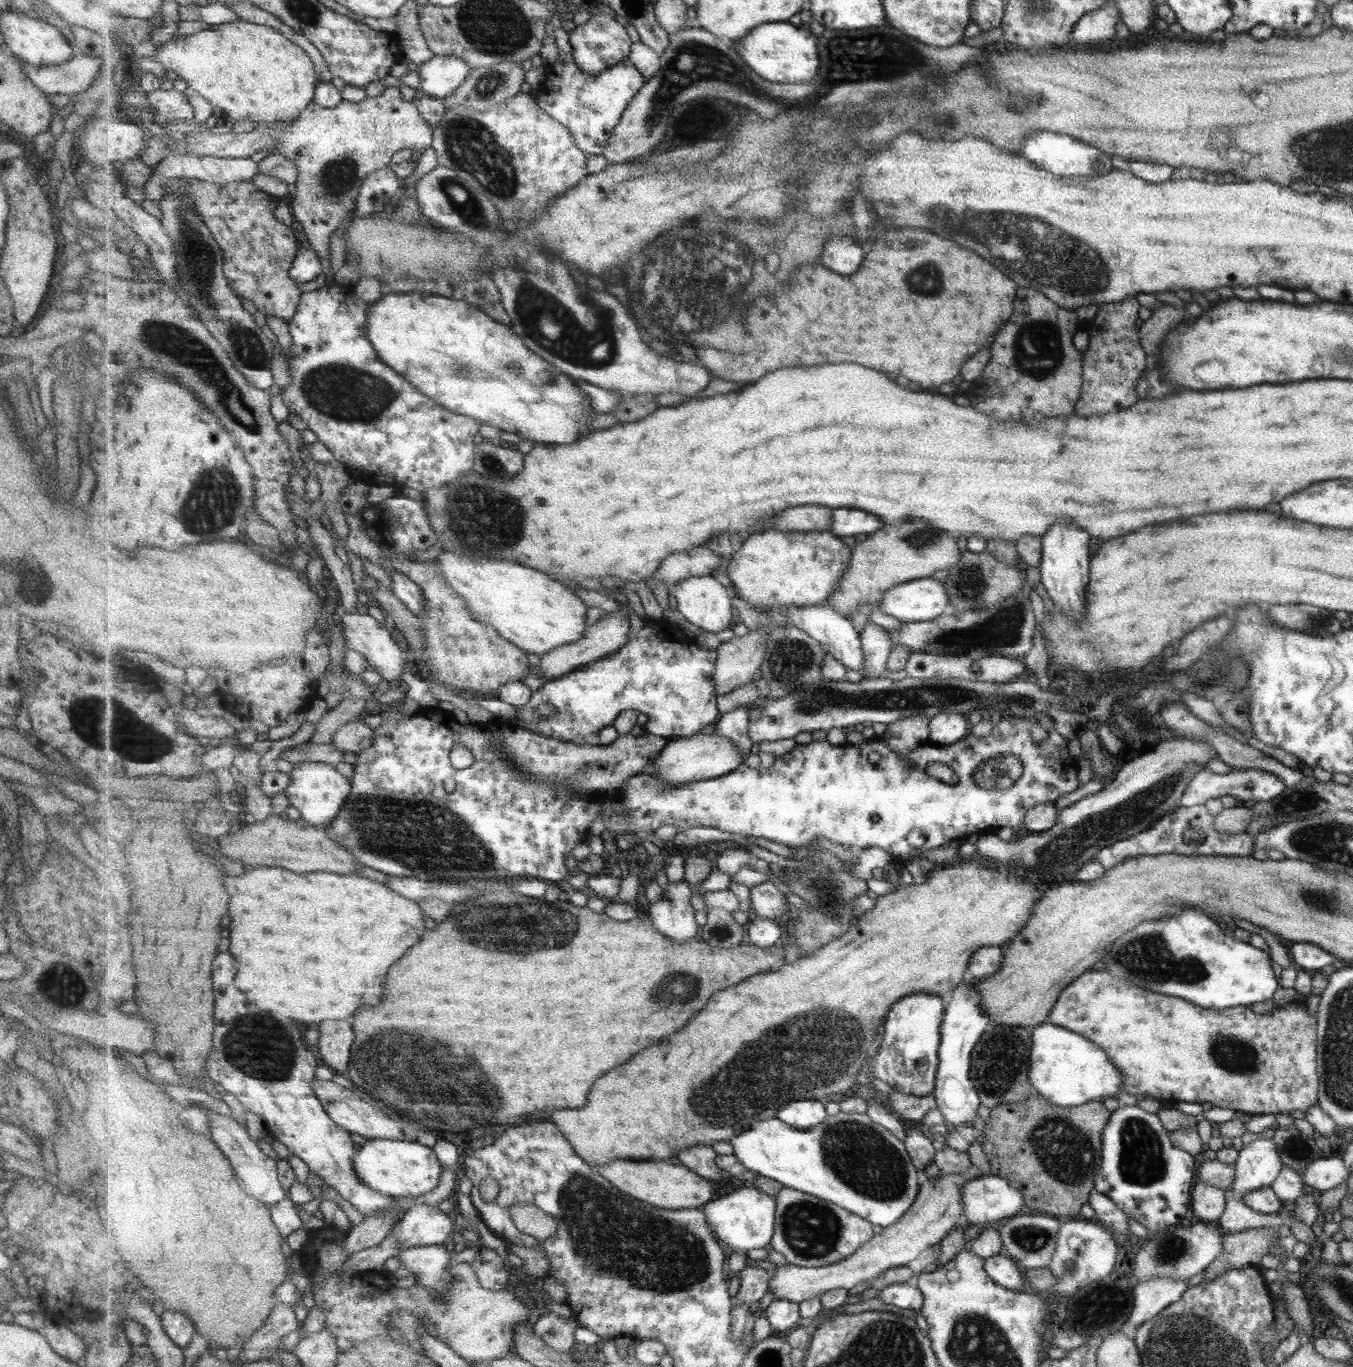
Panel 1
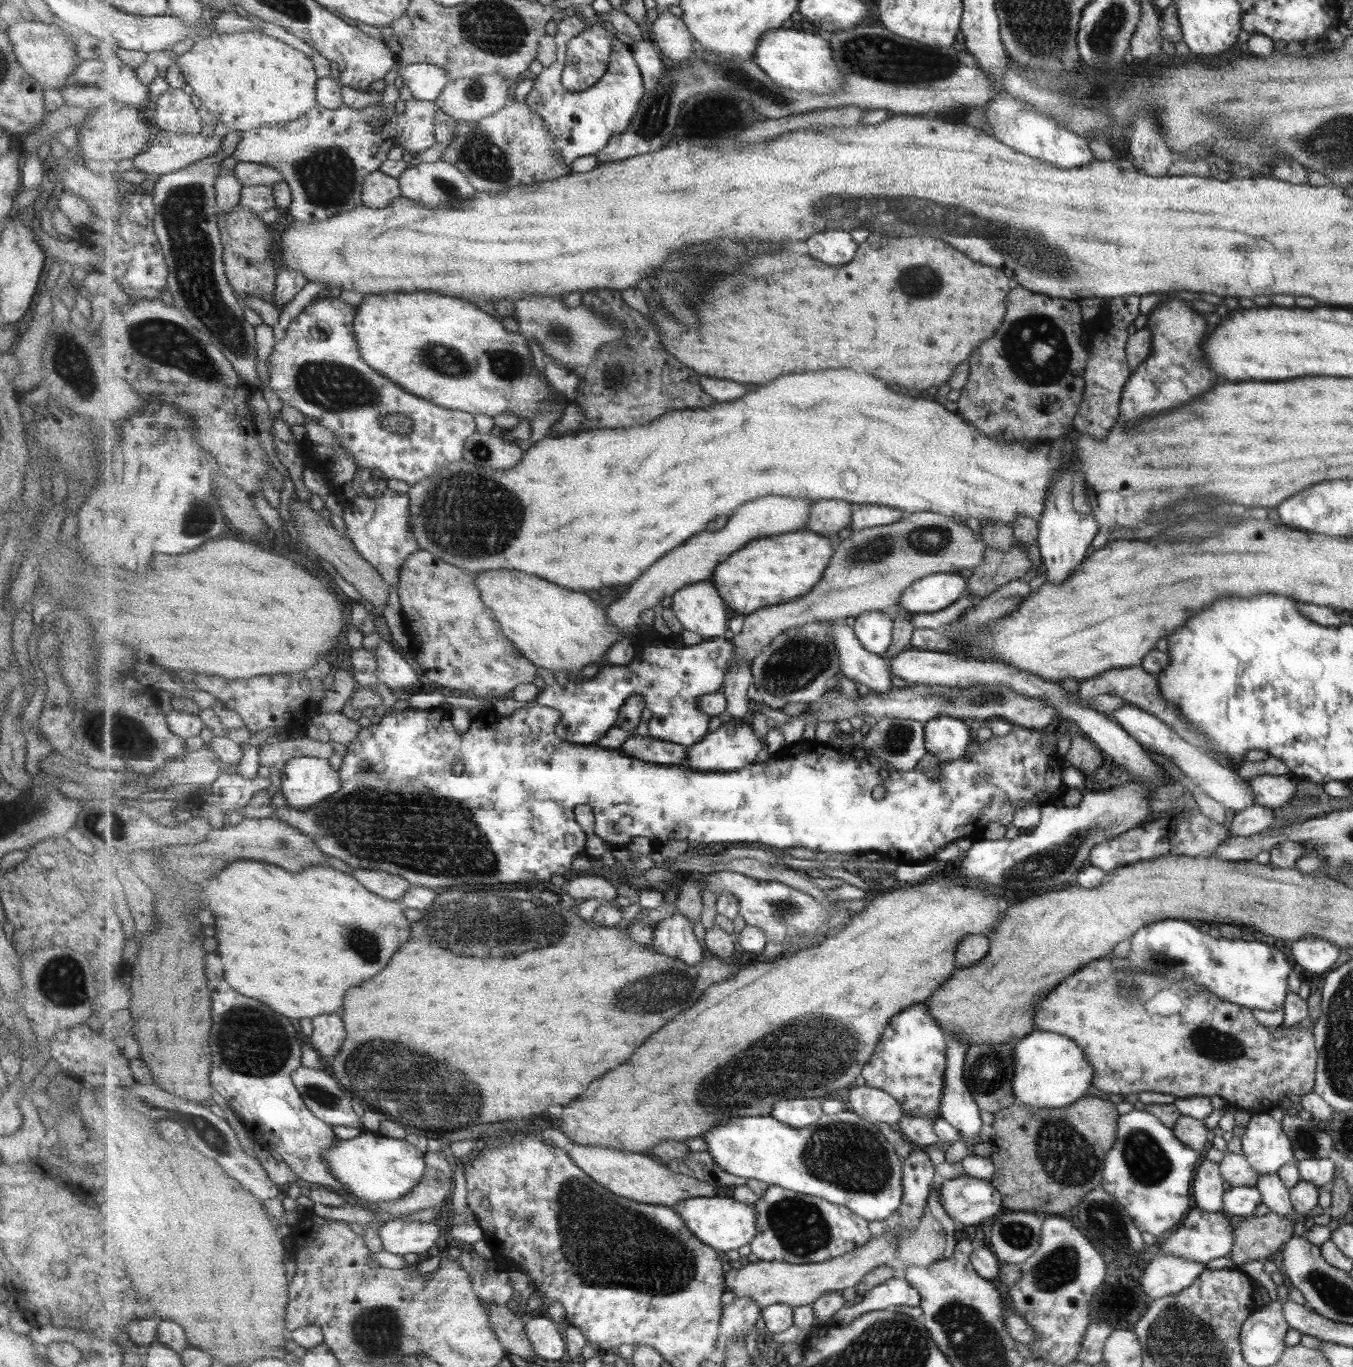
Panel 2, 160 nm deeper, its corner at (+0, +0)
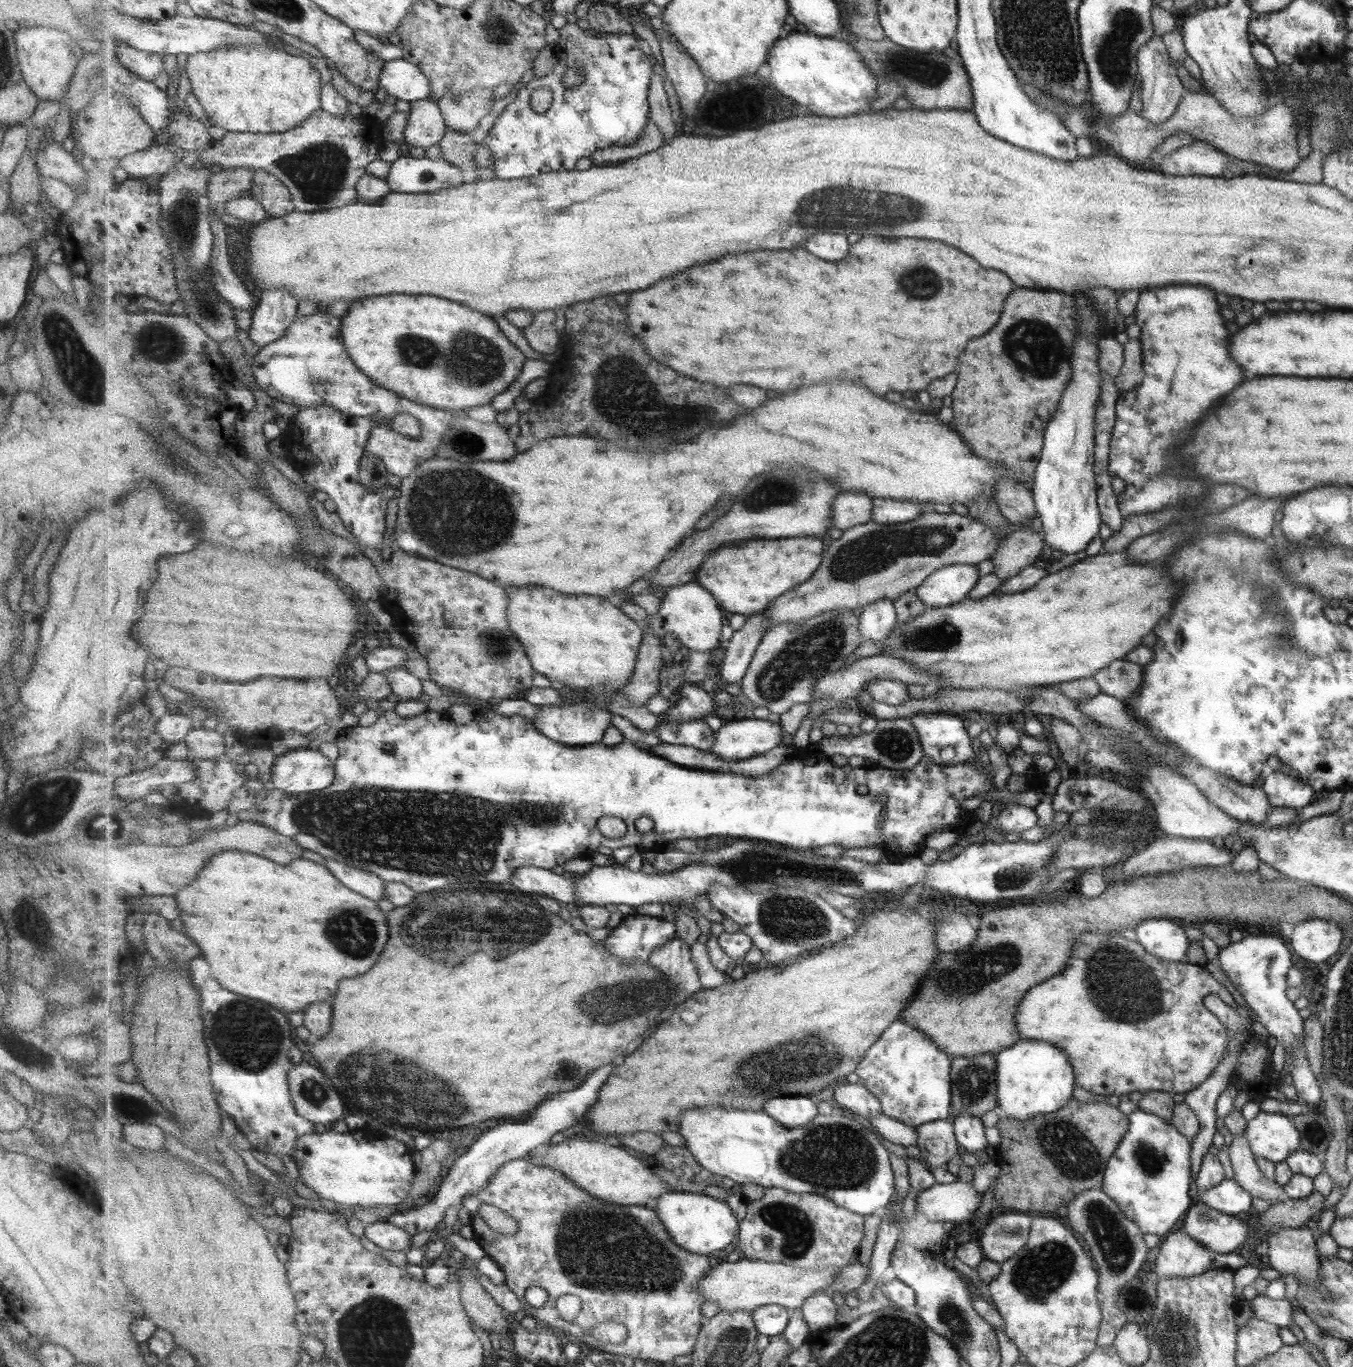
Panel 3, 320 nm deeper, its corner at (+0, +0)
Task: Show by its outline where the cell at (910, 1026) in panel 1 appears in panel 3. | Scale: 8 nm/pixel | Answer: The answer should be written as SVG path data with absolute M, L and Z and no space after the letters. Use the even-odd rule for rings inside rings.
M899 1018L885 1030L879 1042L871 1046L856 1074L859 1082L882 1102L883 1114L915 1128L950 1117L951 1061L939 1051L938 1044Z

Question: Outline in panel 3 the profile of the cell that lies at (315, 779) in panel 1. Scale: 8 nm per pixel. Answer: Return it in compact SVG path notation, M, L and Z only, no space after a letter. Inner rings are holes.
M309 746L276 757L272 781L289 794L314 793L334 784L336 764L323 752Z

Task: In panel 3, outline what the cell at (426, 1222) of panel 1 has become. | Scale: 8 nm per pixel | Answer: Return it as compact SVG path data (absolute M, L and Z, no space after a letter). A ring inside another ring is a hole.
M387 1220L377 1221L364 1226L366 1238L380 1246L383 1250L409 1250L412 1236Z

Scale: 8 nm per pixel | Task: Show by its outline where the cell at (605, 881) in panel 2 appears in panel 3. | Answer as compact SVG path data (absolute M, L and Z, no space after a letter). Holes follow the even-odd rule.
M525 865L515 869L511 884L523 892L537 892L537 895L549 896L568 905L576 897L571 875L555 874L541 867Z

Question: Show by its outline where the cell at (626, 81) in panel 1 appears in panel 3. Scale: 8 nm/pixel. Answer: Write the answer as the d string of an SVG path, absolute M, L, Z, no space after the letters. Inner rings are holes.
M566 23L559 30L559 34L560 37L555 43L559 62L553 72L541 78L534 77L522 87L515 101L500 112L492 128L486 135L482 135L486 146L495 152L496 178L517 180L553 171L569 172L577 168L577 162L581 158L591 158L597 150L613 146L629 146L644 137L650 121L650 87L654 77L654 60L652 56L643 52L640 38L635 34L588 32L584 28L579 28L576 23ZM578 65L584 68L585 84L577 88L567 88L563 82L565 73ZM541 86L549 86L555 96L553 106L543 116L539 116L531 108L531 92Z

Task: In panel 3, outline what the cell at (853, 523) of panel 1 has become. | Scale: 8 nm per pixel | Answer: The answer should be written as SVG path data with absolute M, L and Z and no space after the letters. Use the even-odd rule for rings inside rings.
M874 498L873 521L883 524L909 522L926 511L923 505L911 501Z

